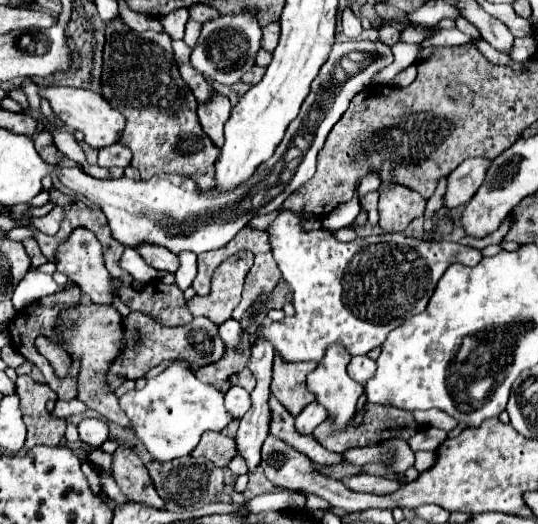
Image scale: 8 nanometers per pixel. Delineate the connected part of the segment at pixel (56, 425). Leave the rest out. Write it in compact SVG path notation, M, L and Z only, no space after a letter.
M31 376L17 378L17 394L21 398L21 414L27 426L27 440L21 448L21 454L27 454L33 446L57 446L65 436L65 420L53 418L45 404L57 394L47 386L35 382Z

